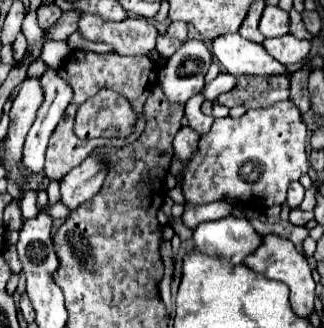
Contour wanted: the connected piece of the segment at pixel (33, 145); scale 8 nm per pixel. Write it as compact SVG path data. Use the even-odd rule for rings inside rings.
M48 66L46 72L40 76L40 84L44 90L44 102L40 104L36 120L26 136L24 158L22 158L22 166L28 176L44 170L44 152L48 140L74 96L72 86L60 78L58 68Z

